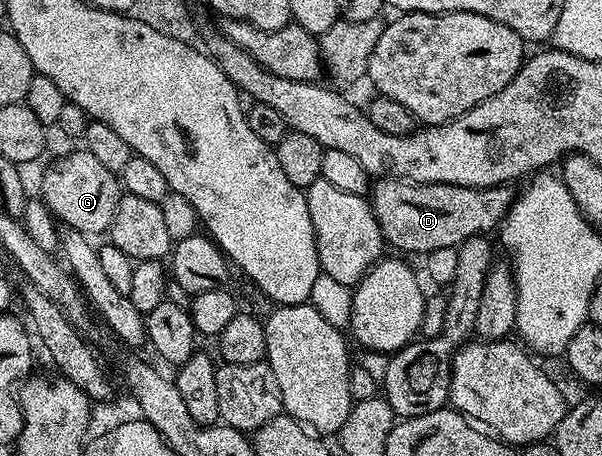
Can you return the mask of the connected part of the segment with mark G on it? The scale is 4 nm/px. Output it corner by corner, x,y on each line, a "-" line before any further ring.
78,149
72,155
63,155
43,175
43,203
63,227
72,227
88,237
110,232
113,213
121,194
121,179
118,174
93,157
85,149

